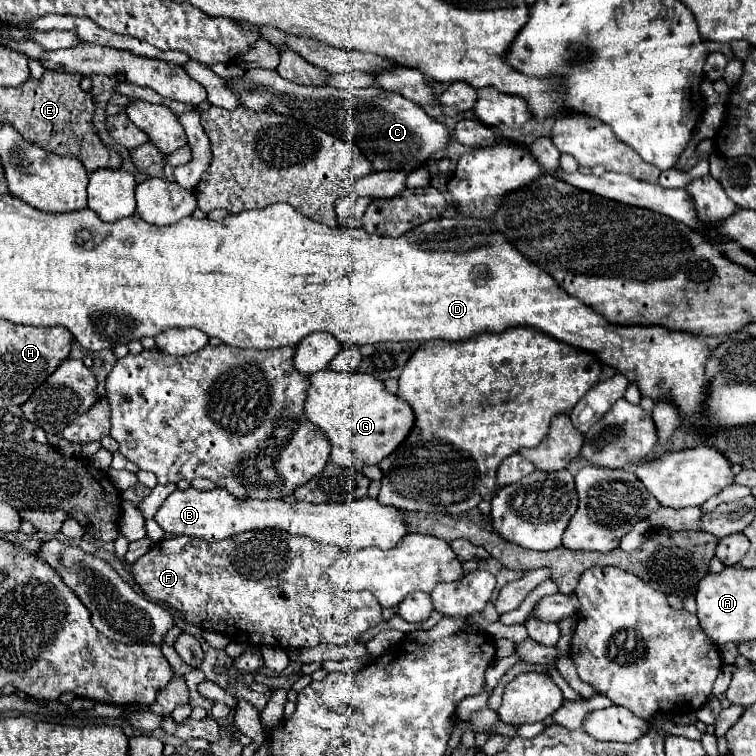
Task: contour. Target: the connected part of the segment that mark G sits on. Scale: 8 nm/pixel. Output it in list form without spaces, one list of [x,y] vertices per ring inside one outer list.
[[[330,368],[314,372],[306,398],[306,416],[332,442],[332,462],[352,470],[380,464],[414,428],[414,410],[410,404],[390,394],[382,380],[366,372],[342,374]]]

